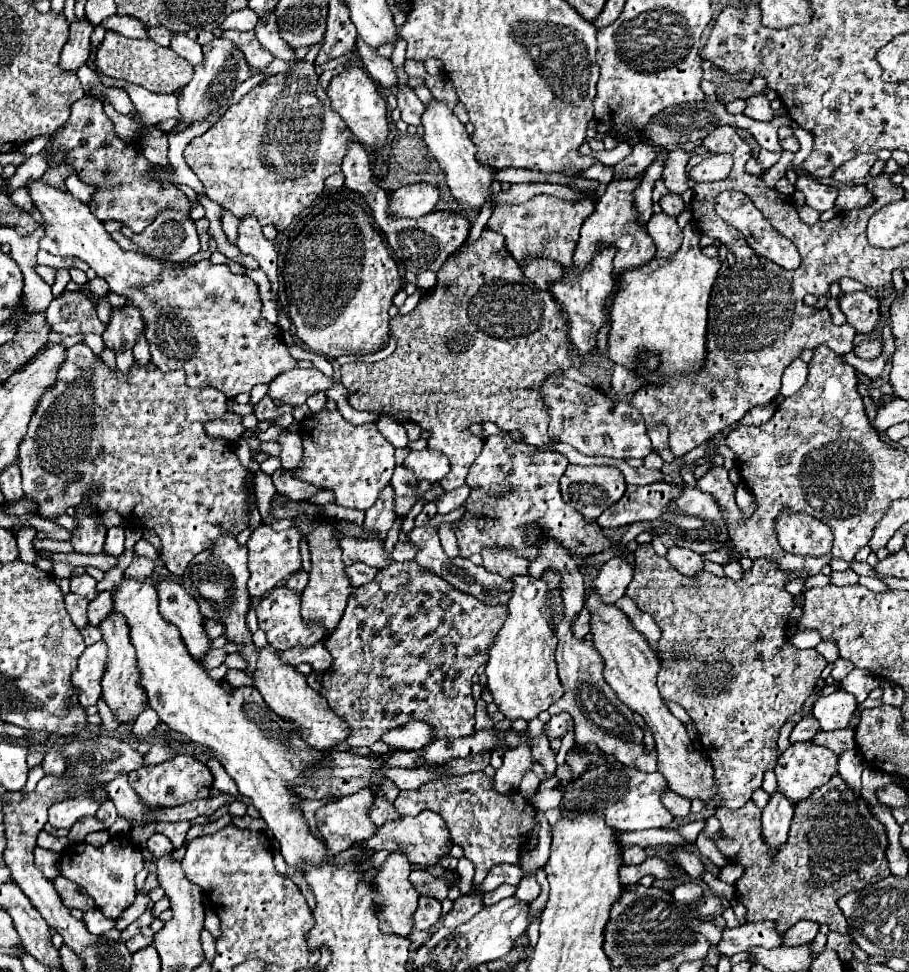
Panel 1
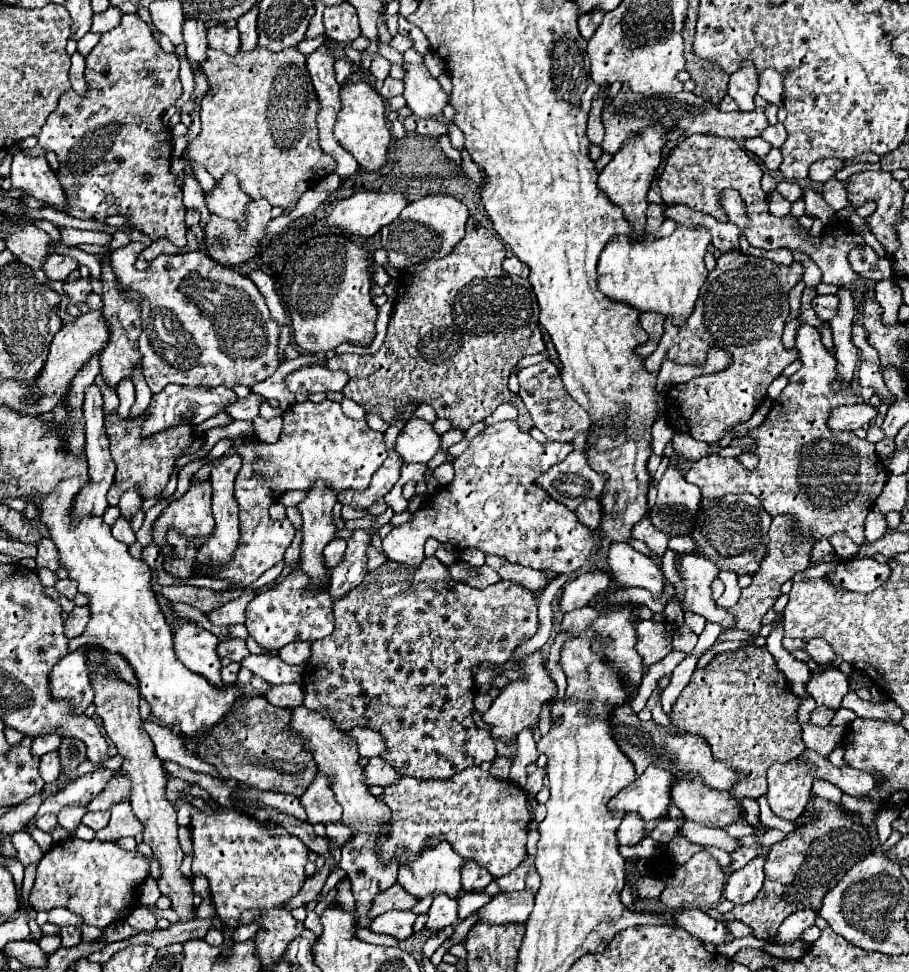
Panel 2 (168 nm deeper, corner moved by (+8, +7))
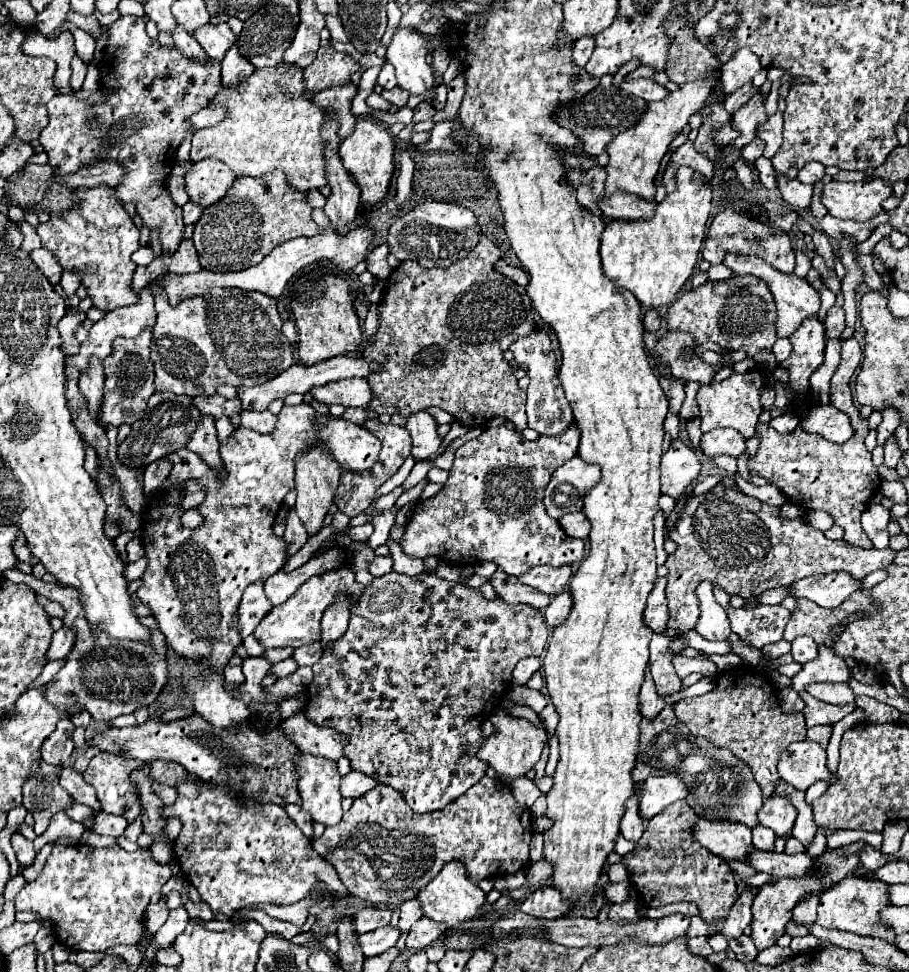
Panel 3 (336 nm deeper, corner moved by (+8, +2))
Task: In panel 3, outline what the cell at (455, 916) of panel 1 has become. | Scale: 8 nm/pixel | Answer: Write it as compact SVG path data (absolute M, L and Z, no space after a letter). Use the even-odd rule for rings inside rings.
M423 916L421 920L417 920L409 934L407 934L407 948L409 950L423 950L427 948L431 942L435 942L439 938L439 934L447 928L447 924L439 924L427 916Z

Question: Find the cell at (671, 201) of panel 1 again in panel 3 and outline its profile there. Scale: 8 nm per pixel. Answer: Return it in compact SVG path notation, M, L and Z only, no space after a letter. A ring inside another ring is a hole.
M729 254L725 256L725 266L729 266L735 274L753 274L757 276L759 280L763 280L769 290L773 292L773 300L775 300L775 306L777 306L777 320L775 320L775 328L777 328L777 338L789 338L797 328L799 324L817 314L819 312L819 296L815 292L815 288L809 286L809 282L805 278L797 278L795 274L783 274L783 272L777 272L775 268L771 268L769 264L765 264L761 258L757 256L739 256L739 254Z

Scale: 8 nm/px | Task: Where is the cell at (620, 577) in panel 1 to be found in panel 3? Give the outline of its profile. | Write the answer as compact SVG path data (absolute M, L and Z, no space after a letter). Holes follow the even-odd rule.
M569 592L557 594L545 610L545 622L555 628L557 624L561 624L561 620L565 620L571 606L573 606L573 598L569 596Z

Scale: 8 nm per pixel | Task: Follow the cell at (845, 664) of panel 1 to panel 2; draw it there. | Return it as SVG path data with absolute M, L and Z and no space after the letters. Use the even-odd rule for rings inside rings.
M811 639L811 641L807 641L805 651L807 651L807 653L813 657L813 661L817 661L819 665L835 663L835 659L837 659L835 651L829 647L829 643L825 643L825 639Z

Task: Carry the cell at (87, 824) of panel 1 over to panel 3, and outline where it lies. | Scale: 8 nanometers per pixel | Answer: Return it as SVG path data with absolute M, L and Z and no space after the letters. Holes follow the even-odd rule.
M99 812L95 818L95 824L93 824L93 832L113 836L113 838L123 836L125 828L127 828L127 820L123 816L111 816L105 812Z

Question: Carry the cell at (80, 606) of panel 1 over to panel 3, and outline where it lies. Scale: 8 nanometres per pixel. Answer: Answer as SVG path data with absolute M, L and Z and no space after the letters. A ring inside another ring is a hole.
M37 596L37 602L45 608L45 612L49 614L49 616L57 616L57 618L63 618L65 614L65 610L61 608L61 604L57 604L57 602L53 602L53 600L49 600L49 598L45 598L45 596Z

